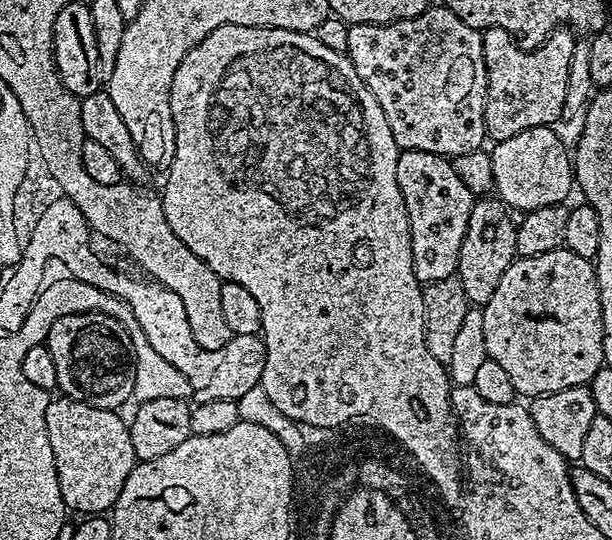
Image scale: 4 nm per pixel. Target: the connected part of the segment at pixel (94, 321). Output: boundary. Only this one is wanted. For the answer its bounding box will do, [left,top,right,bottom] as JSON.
[46,314,136,411]

